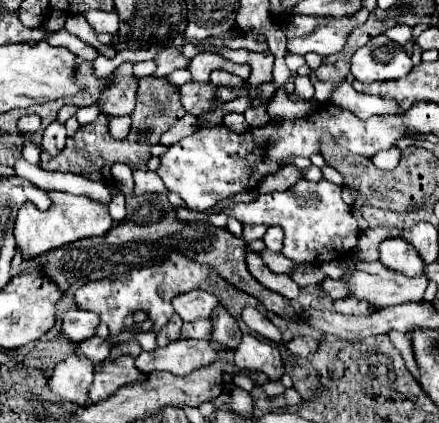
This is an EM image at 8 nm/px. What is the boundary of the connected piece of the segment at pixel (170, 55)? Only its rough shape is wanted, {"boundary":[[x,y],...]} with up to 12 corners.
{"boundary":[[177,48],[157,54],[155,76],[187,68],[191,60]]}

